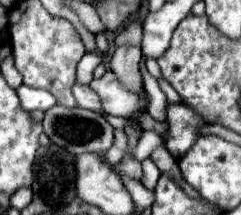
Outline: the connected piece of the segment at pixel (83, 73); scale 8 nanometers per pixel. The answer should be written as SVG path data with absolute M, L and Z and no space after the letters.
M86 53L78 63L78 83L88 85L92 81L92 71L96 65L102 63L102 55L98 53Z

